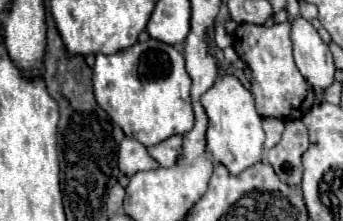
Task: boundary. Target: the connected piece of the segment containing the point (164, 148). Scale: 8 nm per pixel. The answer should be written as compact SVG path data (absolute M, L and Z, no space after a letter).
M172 136L172 138L156 144L156 146L148 146L146 150L160 166L172 166L176 162L176 158L180 156L182 138L180 136Z

